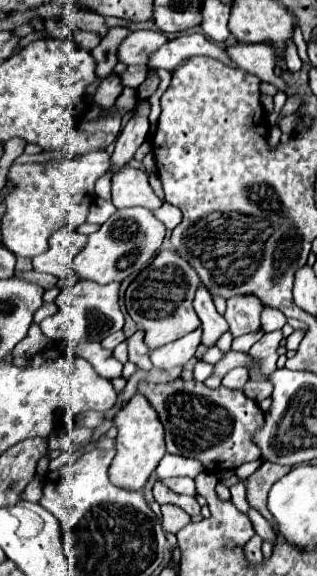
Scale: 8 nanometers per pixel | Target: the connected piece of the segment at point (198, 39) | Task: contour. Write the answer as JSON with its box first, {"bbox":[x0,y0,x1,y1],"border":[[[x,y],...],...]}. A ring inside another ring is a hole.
{"bbox":[147,34,237,70],"border":[[[189,34],[189,36],[181,36],[181,38],[175,38],[175,40],[163,44],[161,48],[157,48],[149,56],[147,66],[149,66],[149,70],[157,70],[157,68],[171,70],[181,60],[193,58],[193,56],[211,56],[211,58],[217,58],[231,68],[237,68],[237,66],[233,66],[233,62],[225,54],[225,50],[221,50],[219,44],[207,40],[203,34]]]}

